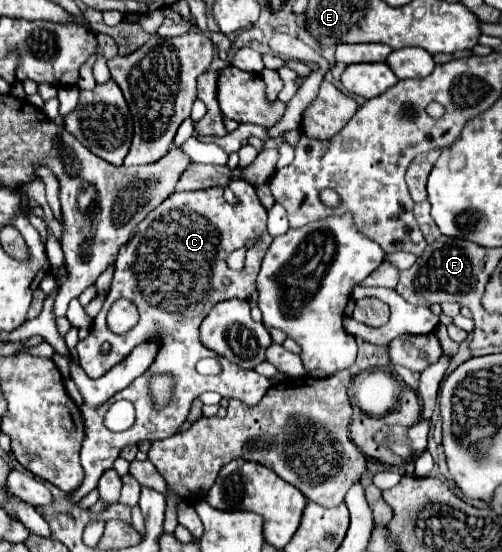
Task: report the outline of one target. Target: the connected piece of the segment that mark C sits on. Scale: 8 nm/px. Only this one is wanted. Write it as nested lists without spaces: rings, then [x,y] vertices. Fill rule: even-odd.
[[[232,179],[228,181],[228,187],[236,193],[240,203],[236,207],[228,205],[224,199],[224,187],[210,187],[210,189],[198,189],[198,191],[184,191],[184,193],[172,193],[162,205],[158,205],[154,211],[148,213],[144,221],[136,225],[136,231],[132,231],[130,241],[120,249],[118,259],[116,259],[116,271],[112,279],[110,293],[104,301],[102,311],[96,315],[94,325],[90,327],[90,335],[76,345],[78,351],[78,361],[80,367],[86,371],[90,379],[98,379],[104,373],[108,373],[116,363],[126,359],[136,345],[146,343],[148,339],[158,341],[158,353],[152,361],[152,365],[136,377],[126,389],[118,391],[112,395],[106,403],[100,407],[88,407],[82,403],[82,419],[84,419],[84,441],[82,441],[82,467],[84,467],[84,481],[78,487],[78,491],[72,491],[68,497],[72,501],[82,499],[88,495],[92,489],[96,489],[100,475],[112,467],[116,457],[120,455],[120,449],[130,443],[138,441],[156,441],[156,439],[166,439],[174,435],[180,425],[186,421],[186,415],[190,411],[192,401],[202,395],[204,391],[216,391],[222,397],[236,397],[248,405],[256,405],[264,393],[270,389],[270,379],[258,375],[256,371],[246,371],[228,359],[220,359],[222,373],[218,377],[204,377],[196,371],[196,363],[202,357],[216,357],[214,351],[204,347],[200,343],[198,327],[202,319],[210,313],[210,309],[224,301],[224,299],[248,299],[256,291],[256,275],[260,269],[262,260],[266,254],[272,237],[266,231],[266,209],[262,207],[256,187],[252,183],[246,183],[244,179]],[[251,237],[260,237],[260,240],[253,247],[246,250],[246,265],[242,271],[232,271],[226,265],[226,257],[234,251],[246,245],[246,241]],[[184,273],[194,273],[194,283],[186,287],[186,291],[180,289],[184,285],[182,275]],[[208,277],[210,285],[198,287],[198,279]],[[224,279],[230,279],[230,285],[224,285]],[[116,299],[126,299],[134,301],[134,305],[140,311],[140,321],[126,333],[116,335],[108,329],[106,325],[106,313],[110,305]],[[110,343],[112,351],[108,355],[100,353],[100,345]],[[156,373],[172,373],[176,377],[176,391],[172,403],[156,411],[150,403],[150,393],[148,393],[148,379]],[[126,391],[126,399],[134,403],[136,407],[136,423],[132,429],[114,433],[106,429],[104,425],[104,413],[108,407],[120,399],[120,395]]]

